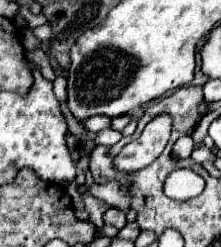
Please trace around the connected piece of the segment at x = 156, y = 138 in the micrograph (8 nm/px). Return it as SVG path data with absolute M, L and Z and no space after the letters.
M157 115L147 123L141 137L125 145L113 159L113 167L123 173L135 173L153 163L165 149L171 135L171 121L165 115Z

